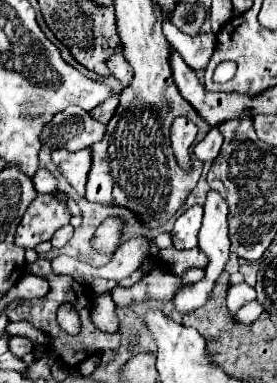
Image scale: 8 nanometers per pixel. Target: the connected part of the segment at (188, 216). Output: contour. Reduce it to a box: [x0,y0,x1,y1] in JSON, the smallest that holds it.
[171,205,203,249]

